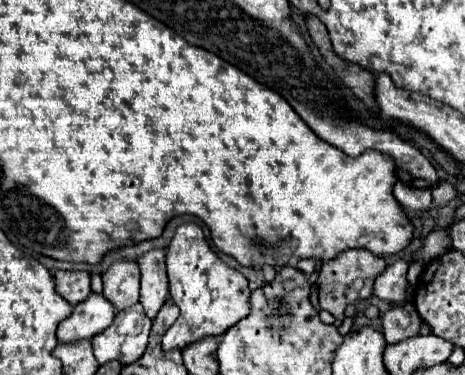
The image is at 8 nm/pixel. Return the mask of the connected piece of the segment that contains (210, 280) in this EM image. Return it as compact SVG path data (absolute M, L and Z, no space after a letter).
M188 222L178 226L166 250L166 266L170 278L170 296L180 308L180 316L162 338L164 352L170 352L174 348L184 350L206 336L220 336L238 320L250 314L248 280L240 272L226 266L212 252L198 224Z

